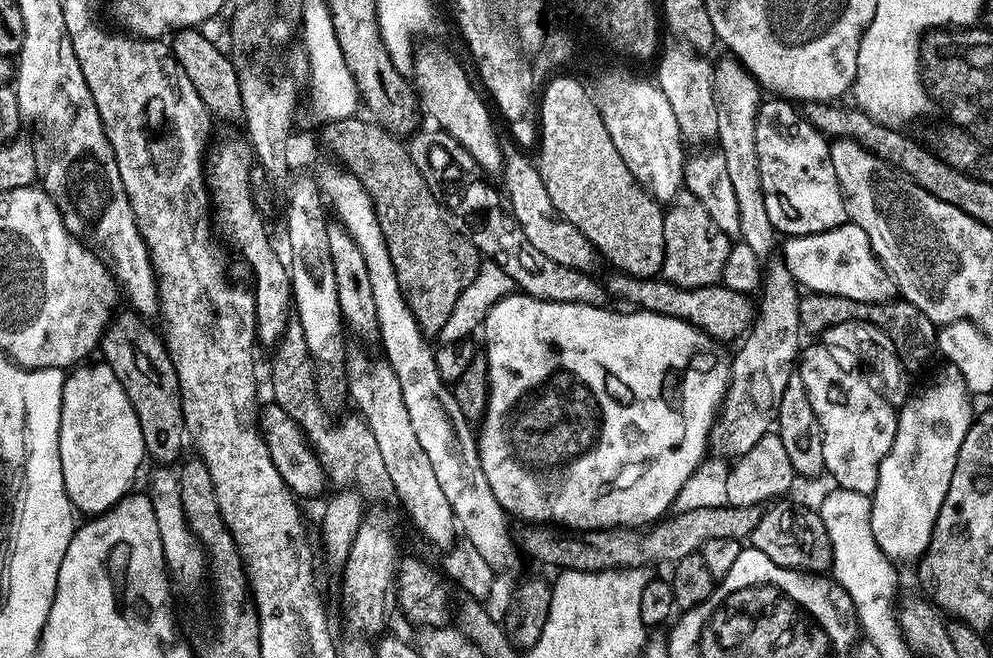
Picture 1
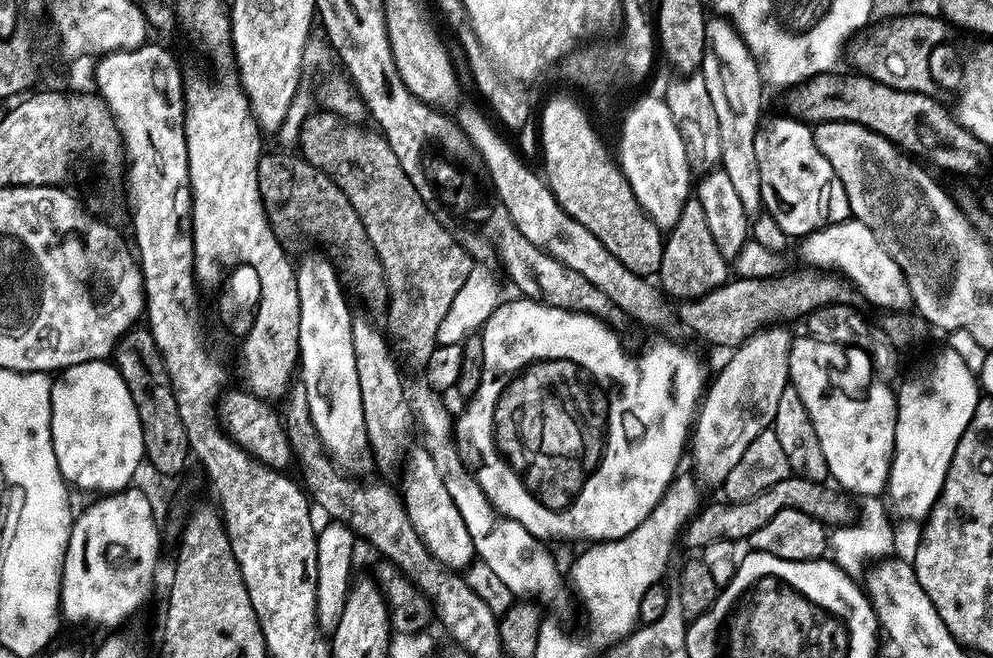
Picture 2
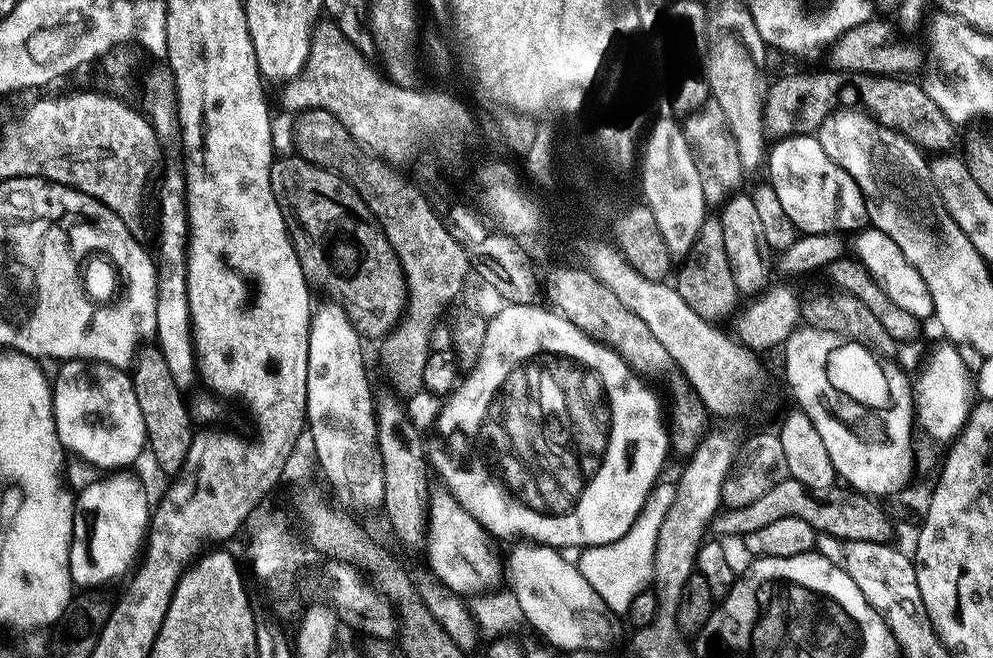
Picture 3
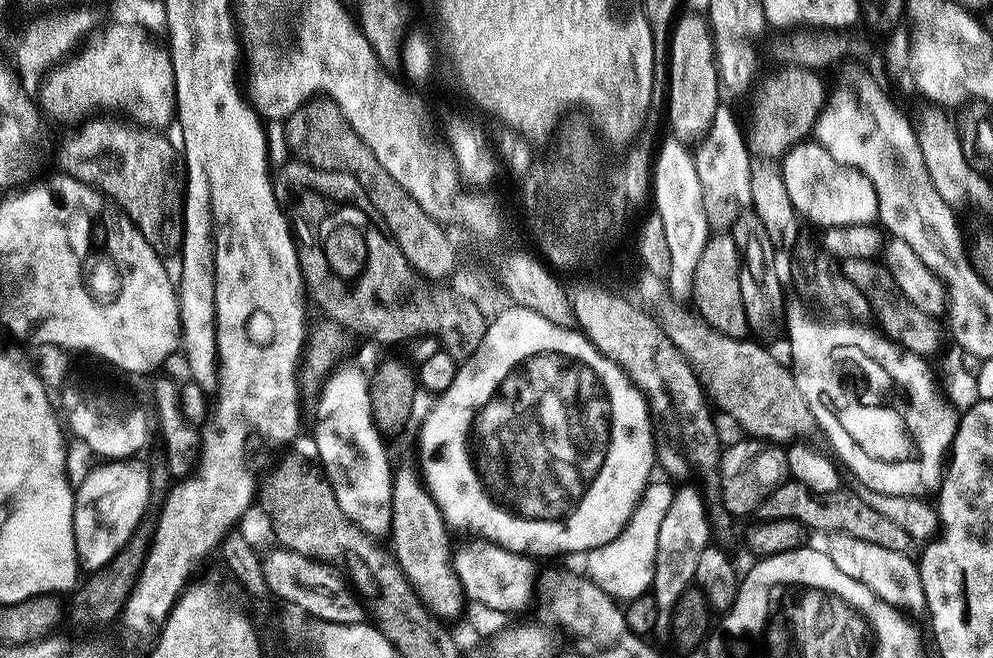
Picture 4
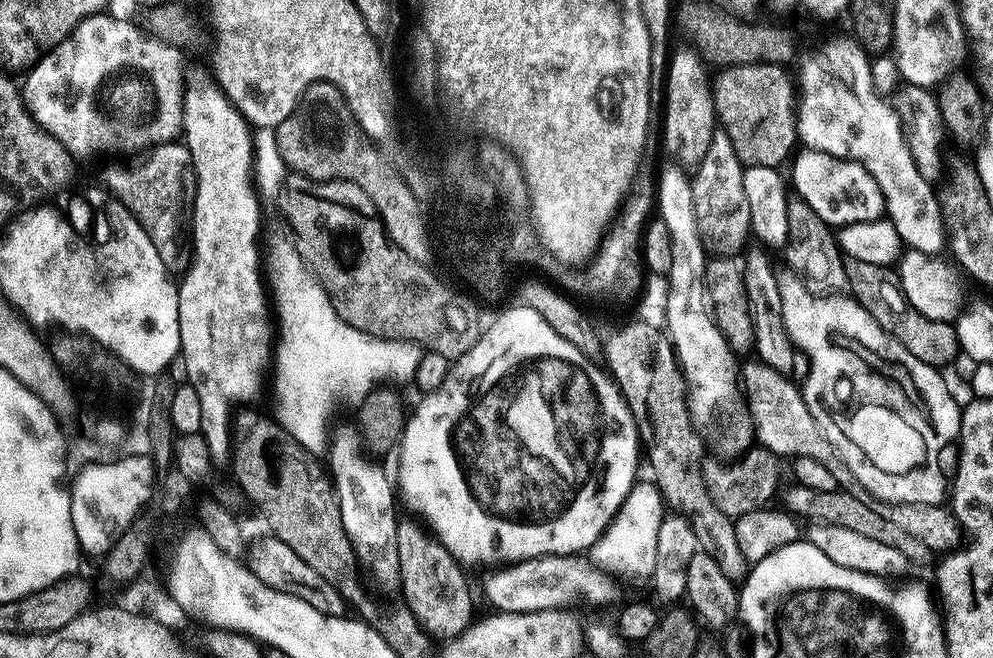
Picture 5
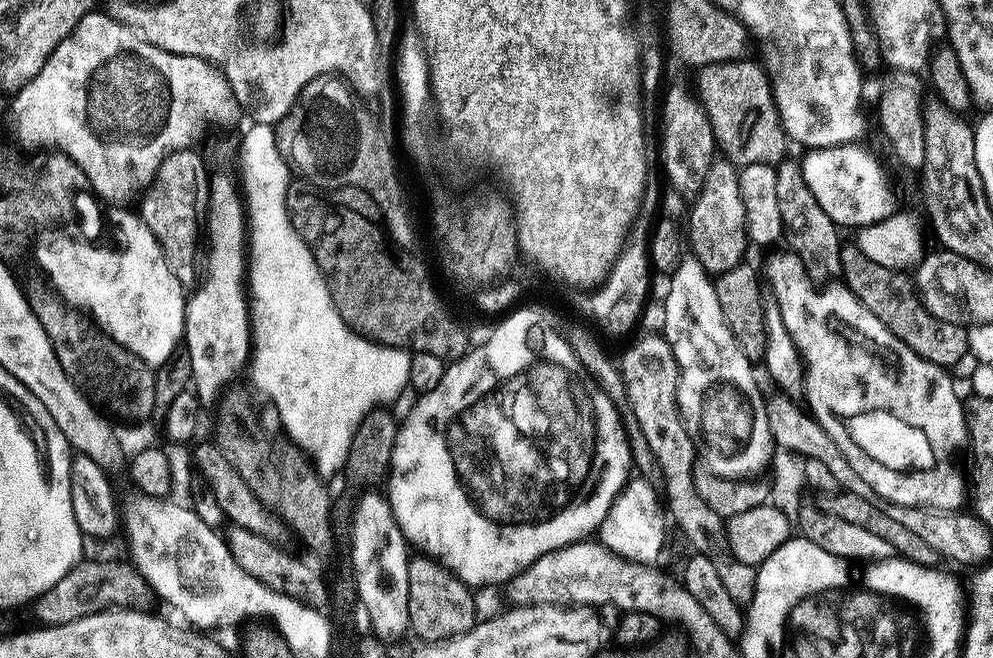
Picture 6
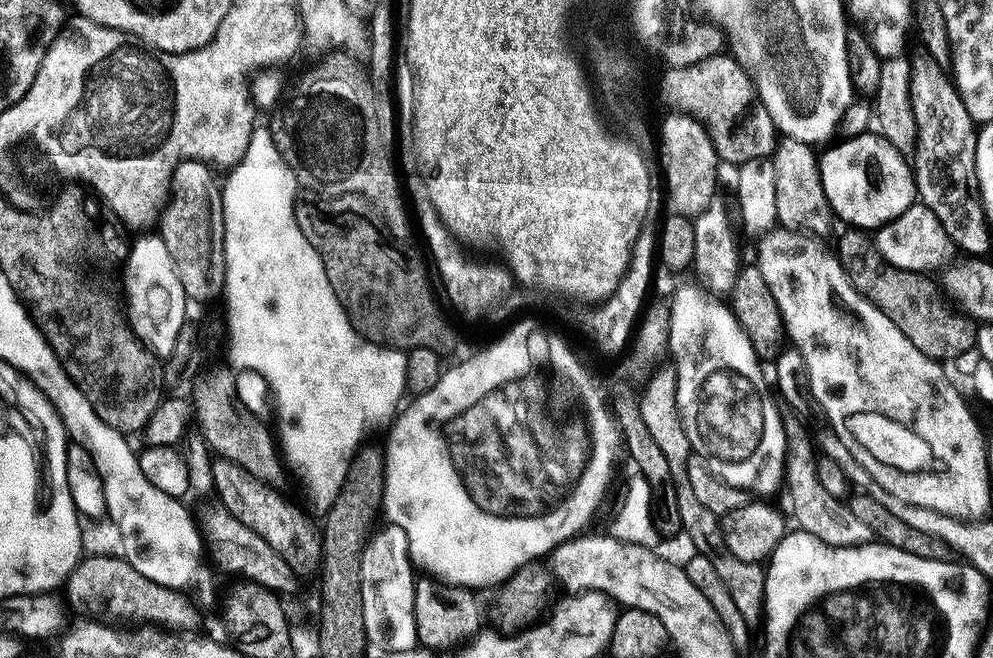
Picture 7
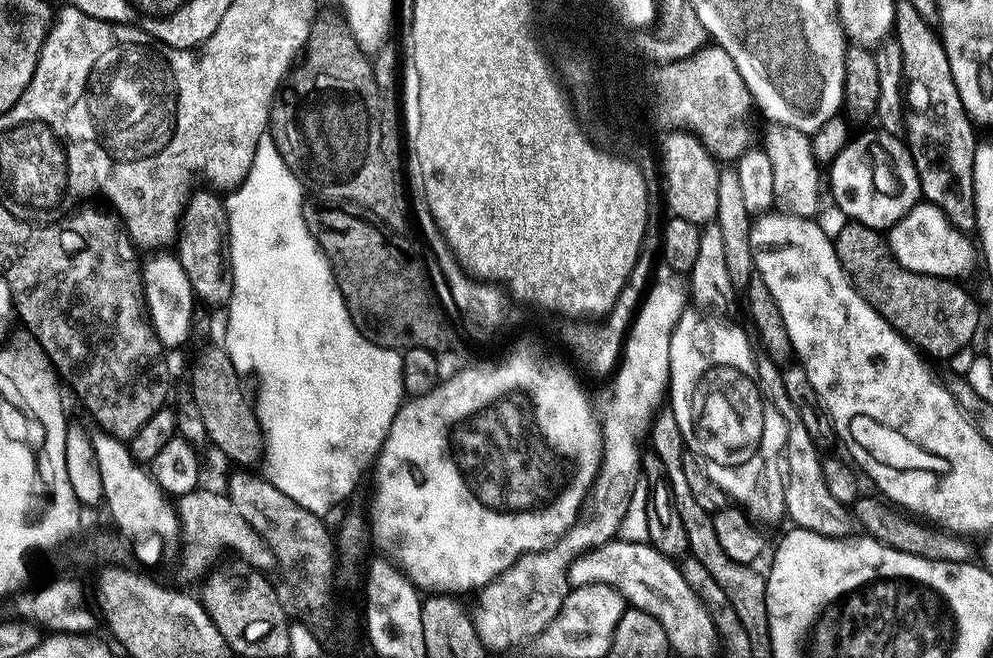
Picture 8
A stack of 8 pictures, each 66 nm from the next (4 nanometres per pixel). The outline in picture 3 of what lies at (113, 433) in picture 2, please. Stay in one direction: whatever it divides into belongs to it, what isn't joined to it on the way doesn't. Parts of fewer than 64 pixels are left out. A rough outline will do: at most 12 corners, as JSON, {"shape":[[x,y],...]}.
{"shape":[[65,360],[55,439],[102,472],[147,445],[131,375]]}

